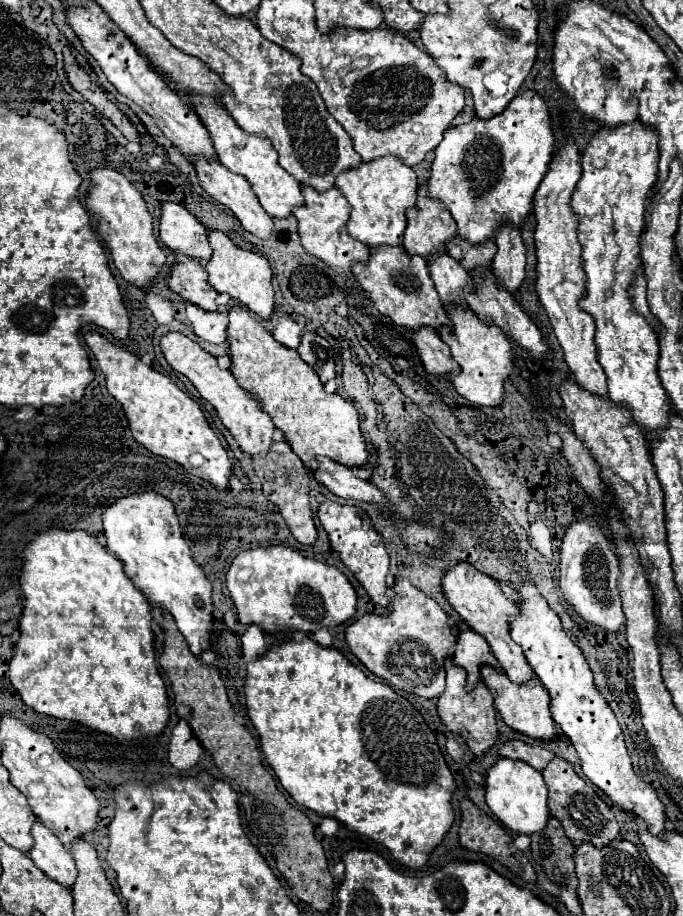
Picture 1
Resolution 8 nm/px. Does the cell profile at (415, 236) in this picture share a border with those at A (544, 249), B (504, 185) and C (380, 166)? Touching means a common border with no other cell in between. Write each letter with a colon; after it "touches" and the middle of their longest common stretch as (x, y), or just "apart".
A: apart
B: touches (443, 205)
C: touches (405, 215)

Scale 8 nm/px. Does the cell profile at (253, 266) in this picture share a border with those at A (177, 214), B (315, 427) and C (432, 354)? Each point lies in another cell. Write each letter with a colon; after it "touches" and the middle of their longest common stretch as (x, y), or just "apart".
A: touches (210, 246)
B: touches (248, 309)
C: apart

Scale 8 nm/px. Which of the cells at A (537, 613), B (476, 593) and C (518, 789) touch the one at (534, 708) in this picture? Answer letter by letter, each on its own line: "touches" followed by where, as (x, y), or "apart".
A: touches (549, 699)
B: touches (515, 682)
C: apart

